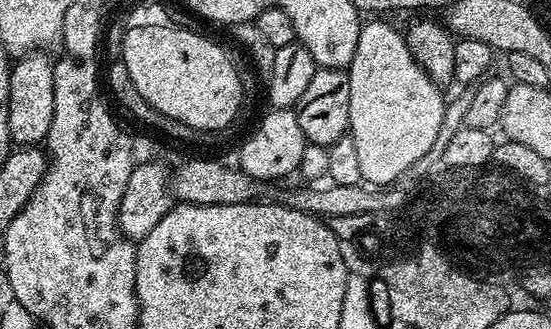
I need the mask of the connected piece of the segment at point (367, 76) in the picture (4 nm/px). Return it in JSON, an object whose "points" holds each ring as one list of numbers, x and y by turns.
{"points":[[370,18,363,23,360,38,356,42,356,54,348,69,348,134,356,142,362,179,370,186,390,186,395,183,393,180,401,181,408,168,432,150,444,120,446,106,443,89,434,84,432,78,424,74,416,58,412,58,412,50,408,50,405,35,382,20,385,19]]}

